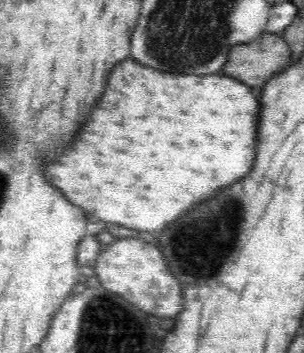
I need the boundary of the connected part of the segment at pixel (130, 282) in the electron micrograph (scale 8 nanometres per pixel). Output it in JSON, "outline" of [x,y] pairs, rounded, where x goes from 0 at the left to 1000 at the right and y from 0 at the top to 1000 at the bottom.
{"outline":[[[421,671],[421,680],[401,674],[388,686],[336,694],[322,731],[309,737],[309,768],[329,810],[391,833],[474,884],[507,895],[586,895],[599,878],[599,813],[553,762],[546,728],[507,691]]]}

